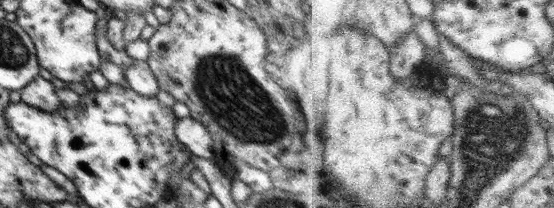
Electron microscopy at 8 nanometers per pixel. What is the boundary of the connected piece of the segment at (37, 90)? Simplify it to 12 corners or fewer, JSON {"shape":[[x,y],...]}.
{"shape":[[37,75],[21,101],[51,114],[62,106],[57,88]]}

